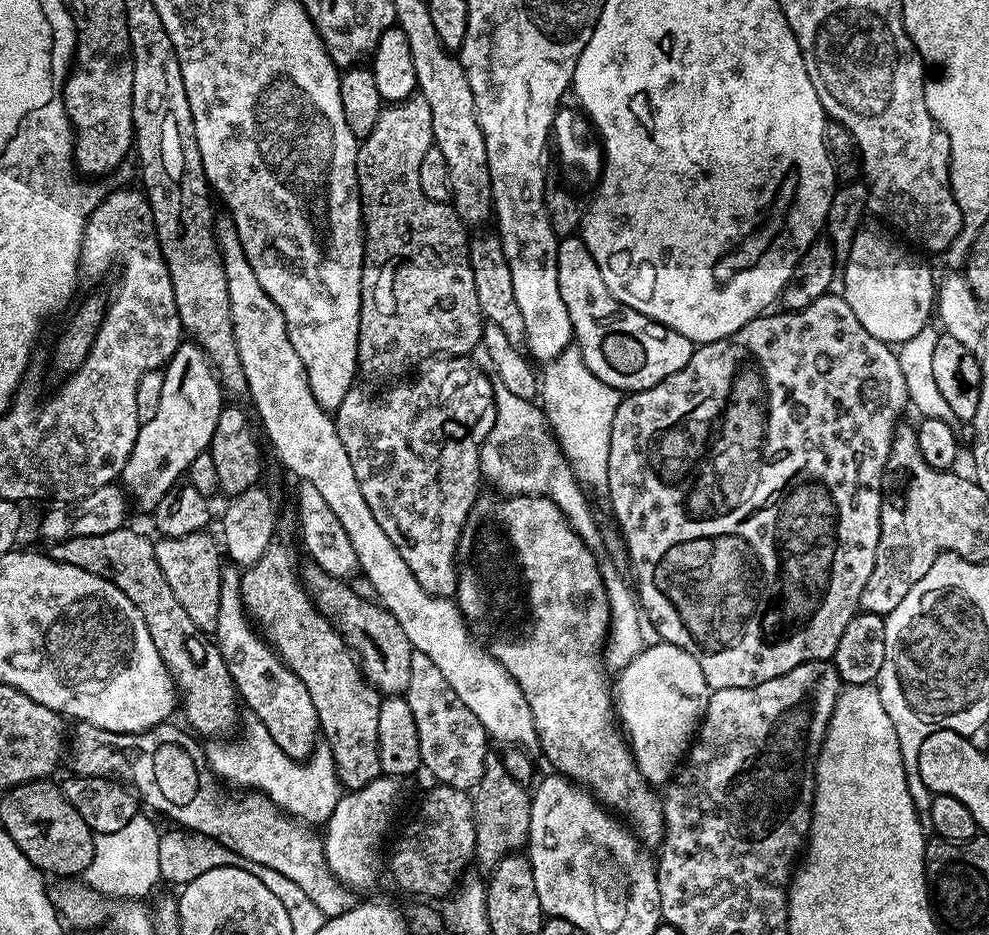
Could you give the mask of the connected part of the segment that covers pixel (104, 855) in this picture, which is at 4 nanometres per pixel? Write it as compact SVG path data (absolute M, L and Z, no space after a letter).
M139 812L126 826L116 831L101 832L95 835L94 858L83 875L85 885L91 891L103 896L116 893L120 884L128 884L127 895L131 899L145 899L159 882L161 883L161 863L159 861L159 843L161 831L146 816Z

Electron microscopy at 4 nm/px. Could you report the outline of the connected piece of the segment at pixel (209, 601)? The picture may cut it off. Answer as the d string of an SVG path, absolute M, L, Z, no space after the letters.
M205 530L186 534L185 536L165 536L155 541L156 557L162 566L162 574L166 574L166 582L170 582L170 590L174 590L174 598L182 602L186 614L190 614L194 626L198 630L212 634L218 626L218 601L222 591L222 548L217 537Z

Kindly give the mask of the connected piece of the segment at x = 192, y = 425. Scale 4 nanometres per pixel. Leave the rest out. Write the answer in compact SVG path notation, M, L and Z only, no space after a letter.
M177 343L176 353L167 360L162 371L162 402L158 402L154 418L140 425L138 438L134 438L134 450L130 450L130 458L122 473L123 487L135 507L137 504L148 510L156 509L166 493L177 487L198 454L211 449L214 426L218 426L218 414L226 404L212 363L197 344Z

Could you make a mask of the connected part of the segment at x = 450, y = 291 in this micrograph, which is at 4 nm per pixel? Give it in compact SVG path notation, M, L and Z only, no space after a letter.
M417 94L405 100L389 103L381 108L378 122L374 122L374 130L370 130L370 134L359 141L356 149L356 177L360 187L362 231L364 233L364 265L362 266L362 282L360 283L360 329L358 330L356 363L359 375L361 377L369 376L372 380L392 382L397 378L407 377L417 366L425 363L429 358L435 358L441 354L467 357L472 354L468 352L474 351L475 348L477 351L484 335L486 321L480 312L478 294L474 290L474 270L470 270L470 262L468 261L470 236L469 233L464 233L466 225L451 203L439 204L426 198L426 194L422 194L422 186L418 182L418 166L422 166L422 158L426 154L426 150L434 147L433 134L434 122L430 118L430 106L426 103L424 96Z

